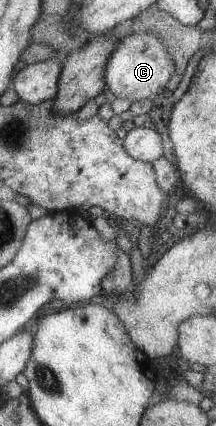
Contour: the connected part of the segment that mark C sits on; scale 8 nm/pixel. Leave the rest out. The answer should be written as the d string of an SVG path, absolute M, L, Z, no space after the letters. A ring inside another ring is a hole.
M141 31L118 42L117 50L110 55L105 68L105 84L117 98L128 99L131 103L143 101L162 92L174 69L168 47L164 47L154 35Z

